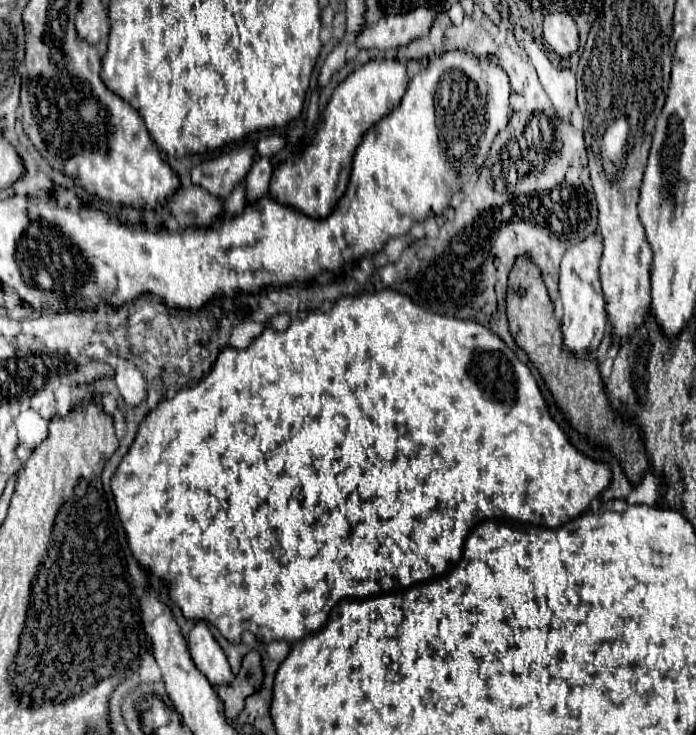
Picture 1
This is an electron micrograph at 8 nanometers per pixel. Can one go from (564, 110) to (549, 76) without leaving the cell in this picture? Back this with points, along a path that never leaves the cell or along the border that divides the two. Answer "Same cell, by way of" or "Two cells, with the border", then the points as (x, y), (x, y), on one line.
Same cell, by way of (560, 92)

